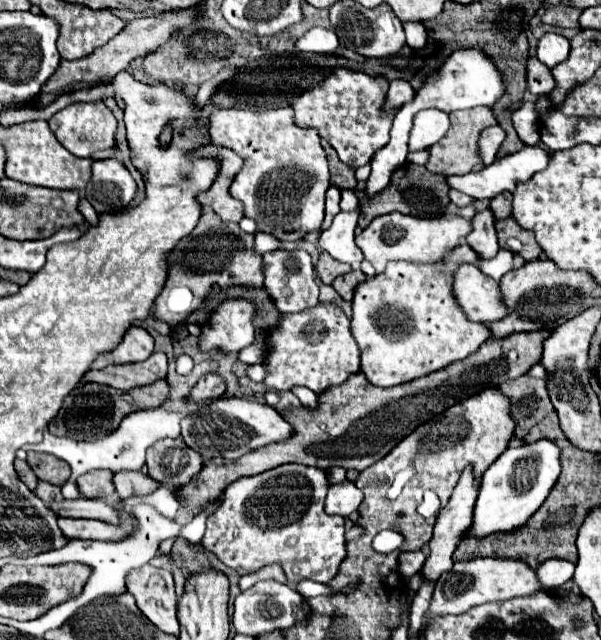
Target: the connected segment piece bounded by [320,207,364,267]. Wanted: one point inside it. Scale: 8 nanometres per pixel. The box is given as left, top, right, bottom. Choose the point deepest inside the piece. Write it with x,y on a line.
338,239

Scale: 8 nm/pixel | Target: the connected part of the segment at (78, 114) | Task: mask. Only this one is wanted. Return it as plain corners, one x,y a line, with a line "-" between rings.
102,101
72,103
72,105
64,107
64,111
58,111
56,115
52,115
52,119
48,123
50,123
50,129
56,135
58,143
76,157
90,158
94,153
112,149
116,145
116,139
114,139
116,117
112,115
112,111

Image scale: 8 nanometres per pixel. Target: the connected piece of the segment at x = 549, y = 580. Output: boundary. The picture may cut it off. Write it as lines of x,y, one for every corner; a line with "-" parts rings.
550,559
536,573
538,573
538,581
542,581
540,583
542,587
546,585
546,589
558,589
566,581
572,579
572,575
574,575
574,563
560,561
560,559

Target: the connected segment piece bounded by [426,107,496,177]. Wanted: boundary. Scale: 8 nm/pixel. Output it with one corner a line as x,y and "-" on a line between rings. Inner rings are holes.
472,107
472,109
450,113
450,121
452,121
452,125
450,125
448,133
428,149
430,159
426,163
426,169
432,171
432,173
446,175
446,177
450,177
450,175
466,175
466,173
480,167
480,157
476,153
478,135
480,135
480,131
484,127
496,125
496,119
488,113
488,107
-
478,109
482,109
482,111
478,111

